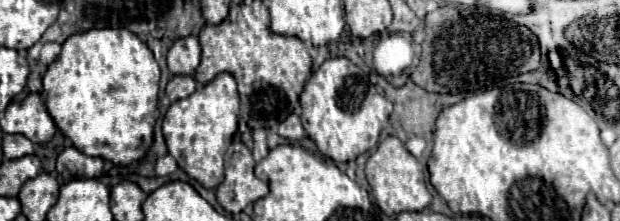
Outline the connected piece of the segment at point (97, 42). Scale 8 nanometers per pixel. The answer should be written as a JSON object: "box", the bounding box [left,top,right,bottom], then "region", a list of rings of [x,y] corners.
{"box":[44,29,160,165],"region":[[[88,29],[74,33],[62,43],[62,53],[48,65],[44,75],[46,107],[58,129],[72,141],[76,149],[86,155],[108,159],[116,165],[130,165],[146,155],[154,141],[154,121],[158,105],[160,69],[148,49],[128,29]]]}

